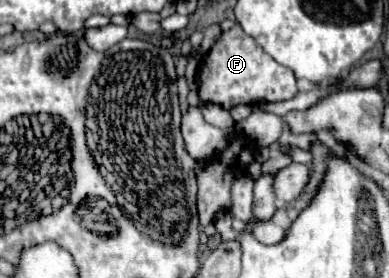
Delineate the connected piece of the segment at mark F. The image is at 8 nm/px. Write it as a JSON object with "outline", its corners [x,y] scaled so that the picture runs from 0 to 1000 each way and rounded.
{"outline":[[[612,83],[566,126],[514,234],[514,356],[571,378],[576,392],[596,392],[617,371],[653,378],[679,356],[751,356],[761,327],[756,263],[679,191],[679,176],[632,126]]]}

